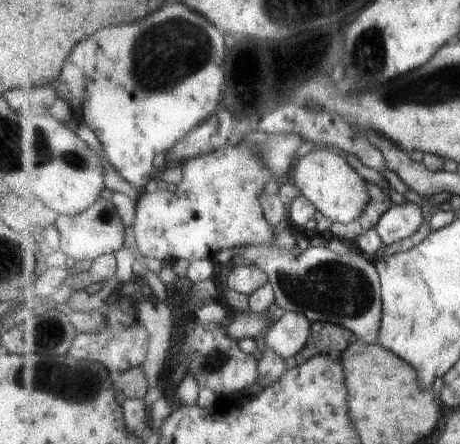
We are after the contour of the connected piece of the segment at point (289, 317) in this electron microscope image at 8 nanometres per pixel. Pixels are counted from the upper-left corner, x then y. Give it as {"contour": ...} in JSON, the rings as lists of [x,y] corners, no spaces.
{"contour":[[[286,311],[282,318],[270,327],[266,347],[279,353],[283,359],[296,357],[309,343],[313,324],[305,313]]]}

